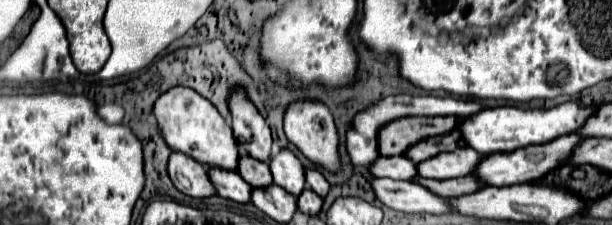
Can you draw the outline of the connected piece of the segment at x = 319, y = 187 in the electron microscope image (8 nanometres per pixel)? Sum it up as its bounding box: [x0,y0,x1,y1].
[306,168,330,198]

